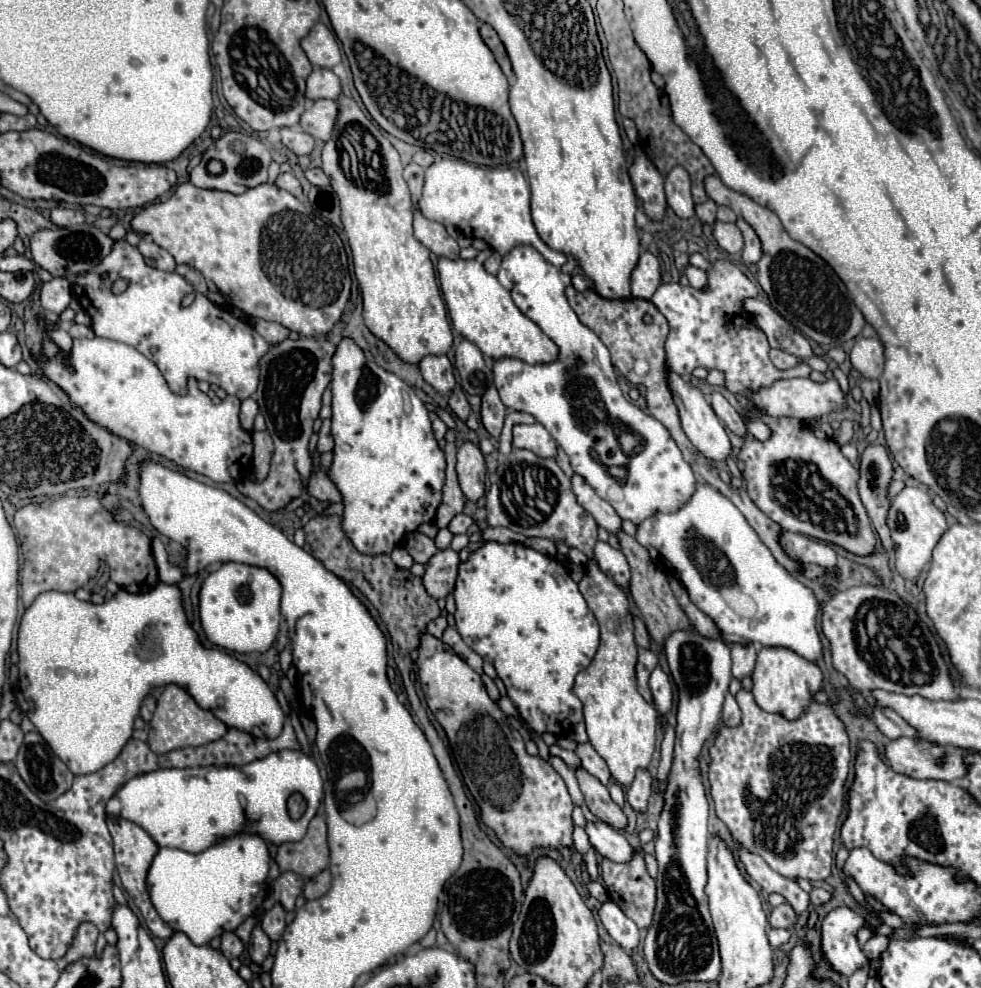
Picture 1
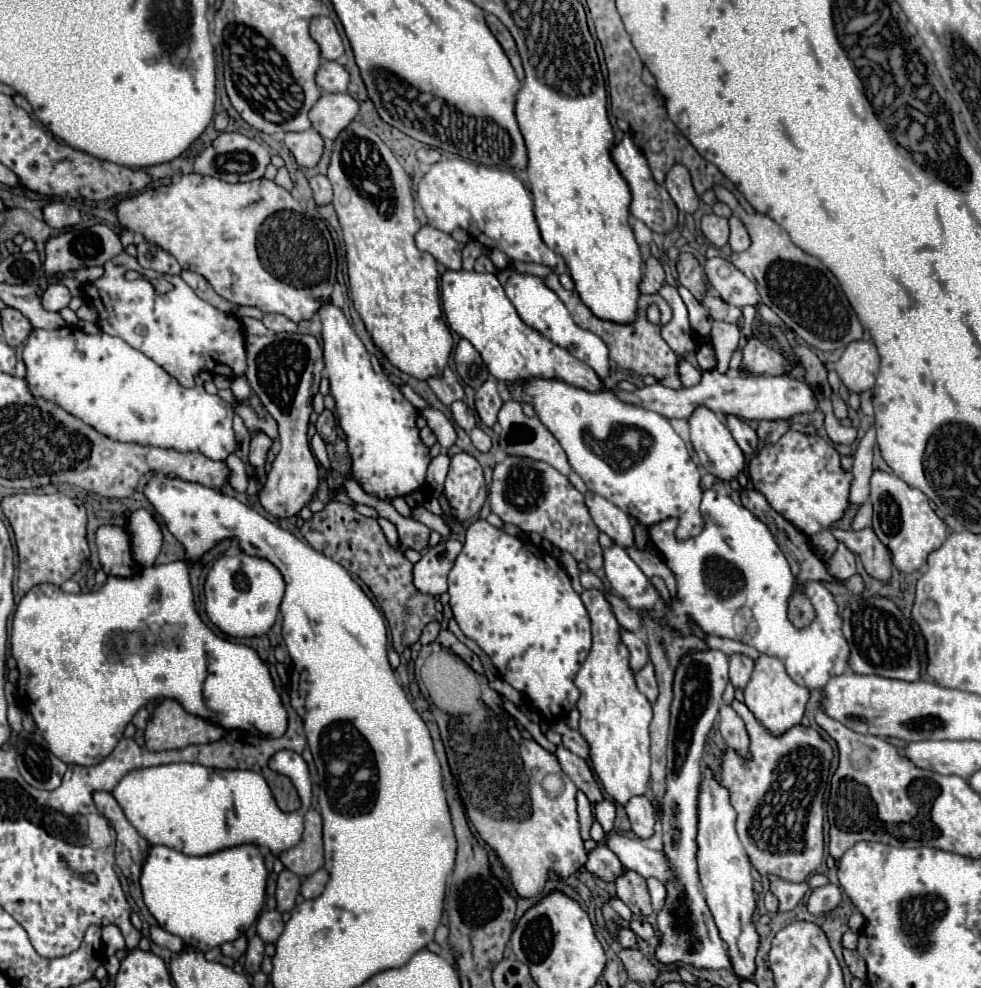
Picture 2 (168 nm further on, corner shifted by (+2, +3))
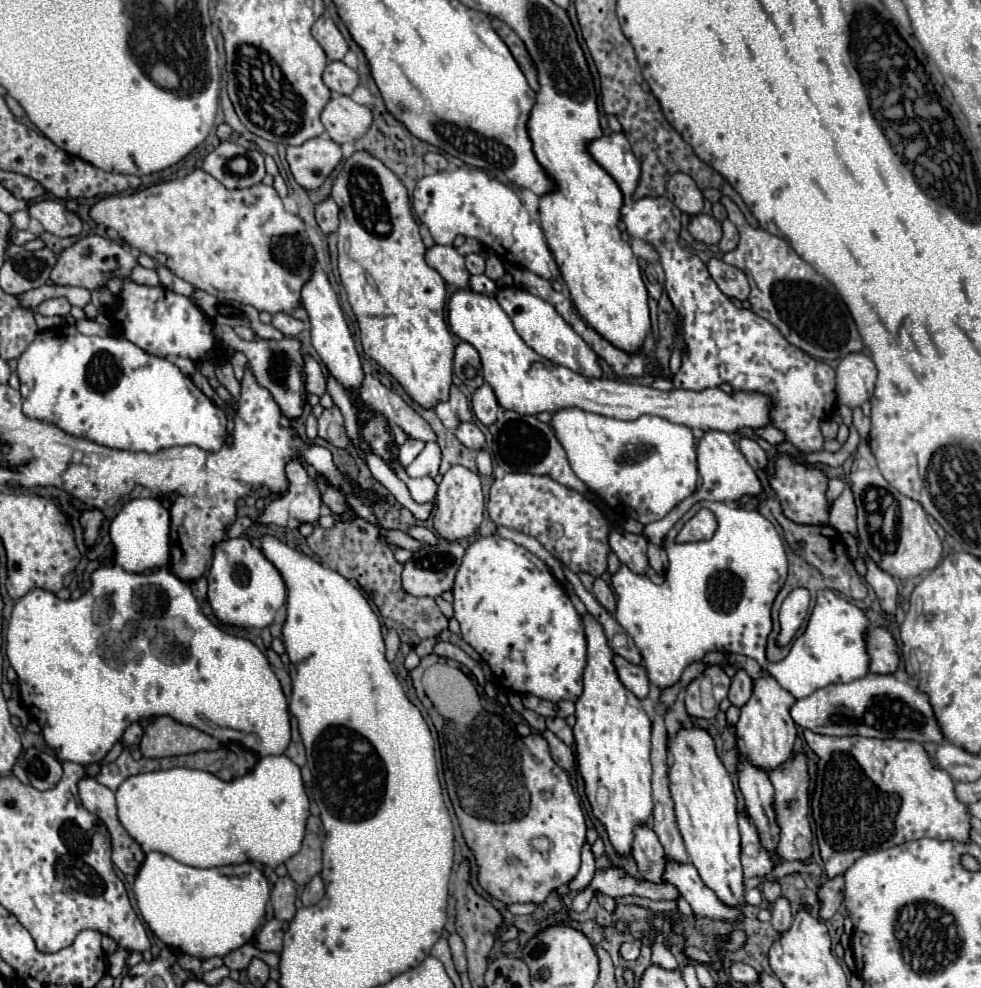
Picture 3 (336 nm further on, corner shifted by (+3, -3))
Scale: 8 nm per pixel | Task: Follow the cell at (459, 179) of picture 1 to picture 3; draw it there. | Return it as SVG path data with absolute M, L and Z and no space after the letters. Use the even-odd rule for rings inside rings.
M464 166L454 172L444 170L424 176L412 192L412 208L420 222L428 226L436 244L452 244L458 234L476 238L492 248L502 260L522 264L526 270L550 280L552 274L548 264L552 254L542 228L530 218L518 194L486 172Z

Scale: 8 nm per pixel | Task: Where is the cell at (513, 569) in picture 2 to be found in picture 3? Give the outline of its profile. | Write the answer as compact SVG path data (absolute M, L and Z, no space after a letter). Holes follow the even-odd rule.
M488 536L488 538L476 538L468 550L466 550L466 556L462 560L462 566L456 574L456 582L454 582L454 618L460 622L460 632L462 632L462 638L488 662L488 666L492 668L492 672L496 674L498 682L504 686L504 688L512 688L514 692L520 692L520 694L534 694L538 698L544 698L544 700L552 700L552 702L558 702L558 700L576 700L580 694L582 694L582 672L584 672L584 666L586 666L586 636L584 636L584 626L582 626L582 618L578 616L576 608L572 606L570 598L566 596L562 584L550 574L550 570L546 568L546 564L536 558L532 552L528 552L524 546L518 546L514 544L512 540L504 540L500 536Z

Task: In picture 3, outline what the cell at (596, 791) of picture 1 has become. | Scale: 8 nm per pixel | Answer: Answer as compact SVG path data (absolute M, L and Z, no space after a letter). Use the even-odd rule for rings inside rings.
M544 730L542 736L546 738L546 742L548 742L548 746L550 746L550 752L552 752L554 762L556 762L560 768L564 768L566 772L572 774L572 764L574 764L572 748L566 746L566 744L564 744L556 734L552 734L550 730Z

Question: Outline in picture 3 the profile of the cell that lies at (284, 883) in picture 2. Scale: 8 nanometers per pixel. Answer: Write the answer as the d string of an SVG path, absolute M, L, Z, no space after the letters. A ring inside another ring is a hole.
M284 876L284 878L278 878L272 892L270 892L270 904L274 908L274 916L282 922L290 920L296 912L296 888L294 888L294 882L290 876Z

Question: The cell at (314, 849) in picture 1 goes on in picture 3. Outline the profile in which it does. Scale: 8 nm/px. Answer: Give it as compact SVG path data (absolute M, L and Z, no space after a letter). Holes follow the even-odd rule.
M310 816L306 824L306 838L302 850L286 862L290 878L298 886L306 886L312 876L322 870L322 822L318 816Z

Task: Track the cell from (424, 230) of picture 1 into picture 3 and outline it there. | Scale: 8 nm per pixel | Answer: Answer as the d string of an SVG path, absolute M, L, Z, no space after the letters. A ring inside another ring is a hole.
M432 246L426 252L426 262L454 288L468 288L468 270L464 266L464 256L456 252L454 246Z

